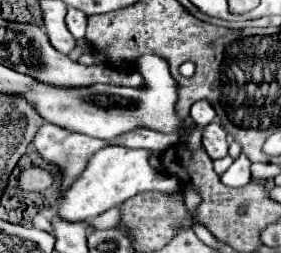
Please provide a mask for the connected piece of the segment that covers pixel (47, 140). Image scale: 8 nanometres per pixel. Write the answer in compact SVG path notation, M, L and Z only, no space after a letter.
M43 123L35 135L35 147L39 155L61 167L65 175L61 189L69 187L73 179L83 171L89 157L107 145L113 145L113 141L71 133L51 123Z

